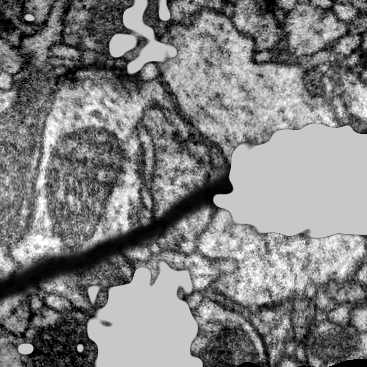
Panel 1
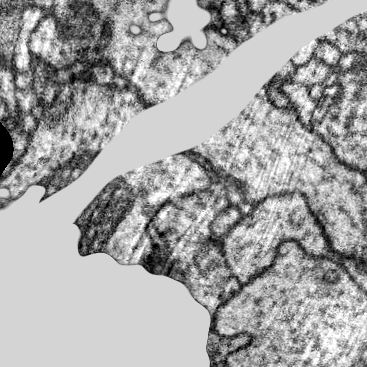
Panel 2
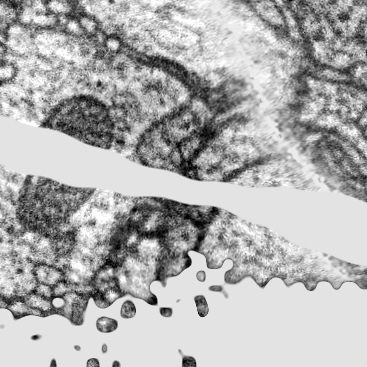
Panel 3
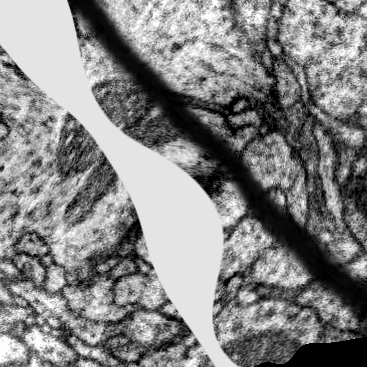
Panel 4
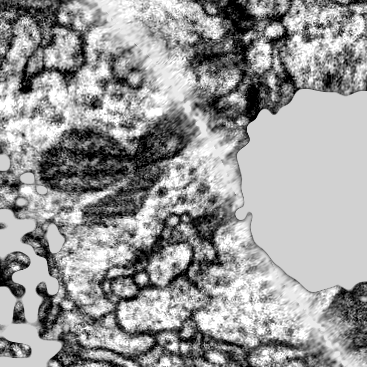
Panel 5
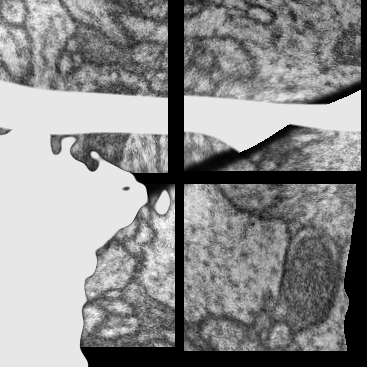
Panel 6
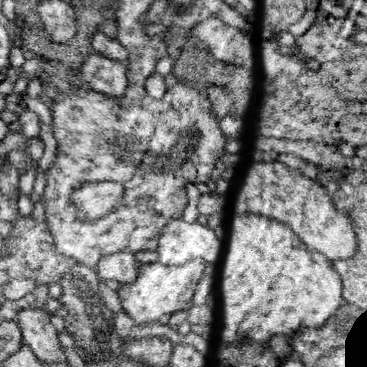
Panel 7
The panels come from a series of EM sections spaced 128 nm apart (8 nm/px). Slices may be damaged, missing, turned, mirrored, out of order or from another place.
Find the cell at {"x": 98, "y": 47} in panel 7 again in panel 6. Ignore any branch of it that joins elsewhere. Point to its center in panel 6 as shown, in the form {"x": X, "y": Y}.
{"x": 13, "y": 11}

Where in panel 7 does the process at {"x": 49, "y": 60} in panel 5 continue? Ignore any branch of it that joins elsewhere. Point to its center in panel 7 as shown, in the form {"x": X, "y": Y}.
{"x": 106, "y": 76}

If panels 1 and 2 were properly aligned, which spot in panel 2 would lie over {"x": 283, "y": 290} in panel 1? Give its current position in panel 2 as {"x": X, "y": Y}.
{"x": 305, "y": 364}

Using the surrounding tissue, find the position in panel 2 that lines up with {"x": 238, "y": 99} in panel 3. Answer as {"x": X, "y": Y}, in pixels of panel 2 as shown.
{"x": 266, "y": 187}

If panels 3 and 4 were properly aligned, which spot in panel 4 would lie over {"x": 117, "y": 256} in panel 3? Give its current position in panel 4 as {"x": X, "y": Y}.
{"x": 130, "y": 224}

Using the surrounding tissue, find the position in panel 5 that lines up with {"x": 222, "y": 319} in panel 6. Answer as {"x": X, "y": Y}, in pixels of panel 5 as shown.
{"x": 271, "y": 344}

